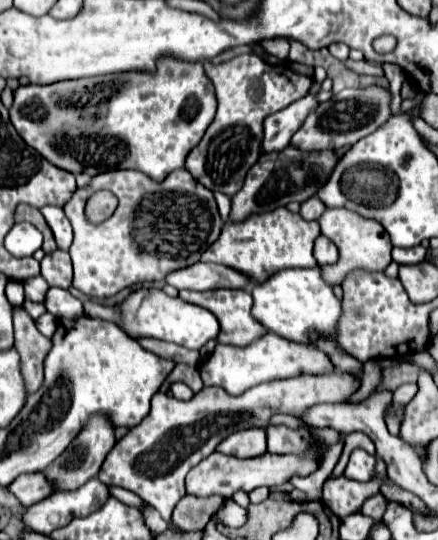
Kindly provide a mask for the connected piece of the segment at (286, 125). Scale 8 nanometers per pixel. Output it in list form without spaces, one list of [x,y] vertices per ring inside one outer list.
[[[309,93],[305,99],[299,99],[291,103],[289,107],[277,111],[275,115],[269,115],[265,119],[265,139],[263,139],[263,151],[281,151],[289,145],[293,133],[305,123],[305,117],[317,109],[317,93]]]

